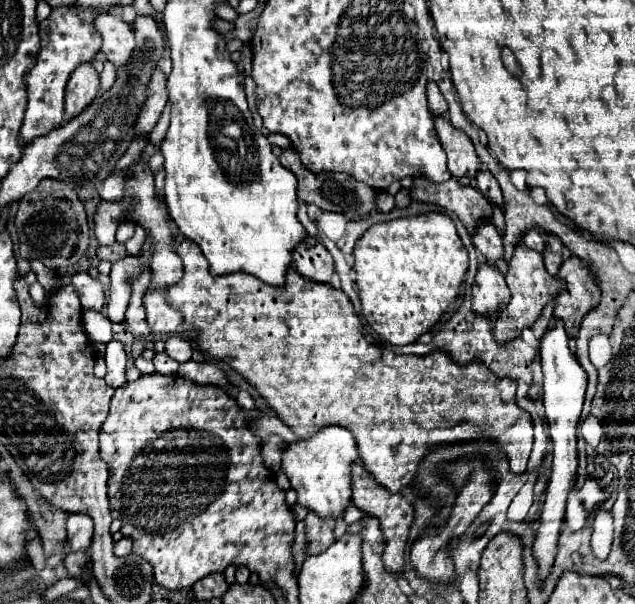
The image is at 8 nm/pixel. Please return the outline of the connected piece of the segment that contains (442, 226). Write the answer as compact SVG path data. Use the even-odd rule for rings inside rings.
M423 213L415 217L401 217L369 227L353 249L355 257L355 285L361 299L365 321L391 345L407 345L427 333L449 305L459 295L459 285L469 267L467 249L461 243L455 223L445 213Z

